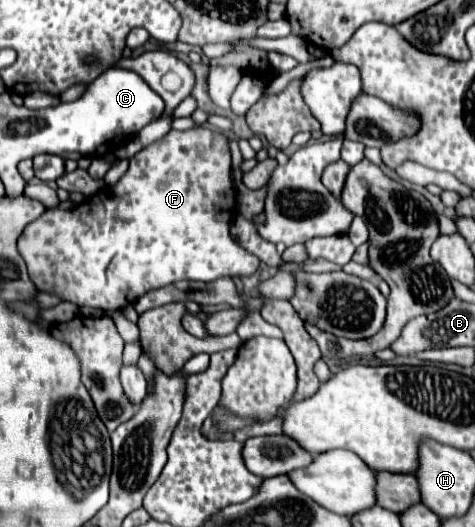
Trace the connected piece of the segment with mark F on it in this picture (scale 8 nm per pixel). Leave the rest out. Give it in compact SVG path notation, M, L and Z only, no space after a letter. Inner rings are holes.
M194 127L188 131L174 131L172 129L164 139L144 147L140 153L130 157L130 169L114 187L104 187L100 193L88 197L86 201L82 201L80 205L76 205L70 211L46 209L44 215L40 215L36 221L32 221L26 227L26 231L18 239L18 251L20 251L22 259L26 259L30 279L34 281L34 285L40 291L58 293L64 301L70 301L74 305L88 305L88 307L98 307L98 309L106 311L106 309L124 309L128 303L132 303L134 299L138 299L146 291L156 289L156 287L164 287L164 285L170 285L170 283L176 283L182 279L216 281L220 277L248 277L248 275L252 275L260 265L258 257L248 253L246 249L242 249L228 233L228 223L234 217L234 205L236 205L236 191L232 187L232 213L230 213L230 177L228 177L228 173L230 173L230 151L228 151L228 139L224 135L210 131L206 127Z

